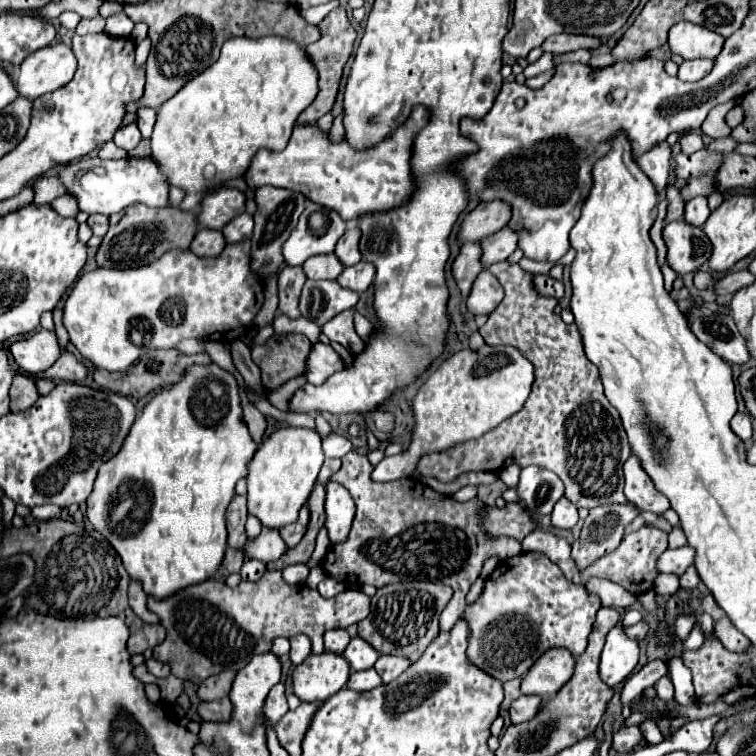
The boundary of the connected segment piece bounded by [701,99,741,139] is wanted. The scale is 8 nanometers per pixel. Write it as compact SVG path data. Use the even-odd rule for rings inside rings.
M735 99L735 101L731 101L731 103L723 103L723 105L713 107L711 113L707 115L707 119L703 121L701 131L703 131L705 135L709 135L711 139L727 137L727 135L731 133L731 129L729 129L727 123L725 123L725 115L727 115L727 111L729 111L731 107L735 107L735 105L739 105L739 103L741 103L741 99Z

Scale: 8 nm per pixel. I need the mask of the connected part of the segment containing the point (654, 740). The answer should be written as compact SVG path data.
M651 719L645 720L641 725L641 730L645 740L651 745L657 745L665 739L657 727L656 722Z

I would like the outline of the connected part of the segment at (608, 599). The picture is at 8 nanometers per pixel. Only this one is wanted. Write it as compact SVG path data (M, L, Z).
M591 579L587 583L587 591L589 593L597 593L599 599L603 601L603 605L609 605L609 607L615 607L615 609L625 609L625 607L631 607L637 597L629 591L625 591L621 585L613 583L613 581L607 581L607 579Z

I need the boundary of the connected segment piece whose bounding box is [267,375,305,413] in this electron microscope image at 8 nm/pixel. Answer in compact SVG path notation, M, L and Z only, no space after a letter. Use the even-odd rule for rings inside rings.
M297 377L297 379L289 379L287 383L283 383L276 390L268 392L268 401L279 410L289 412L289 397L297 391L305 383L305 377Z

